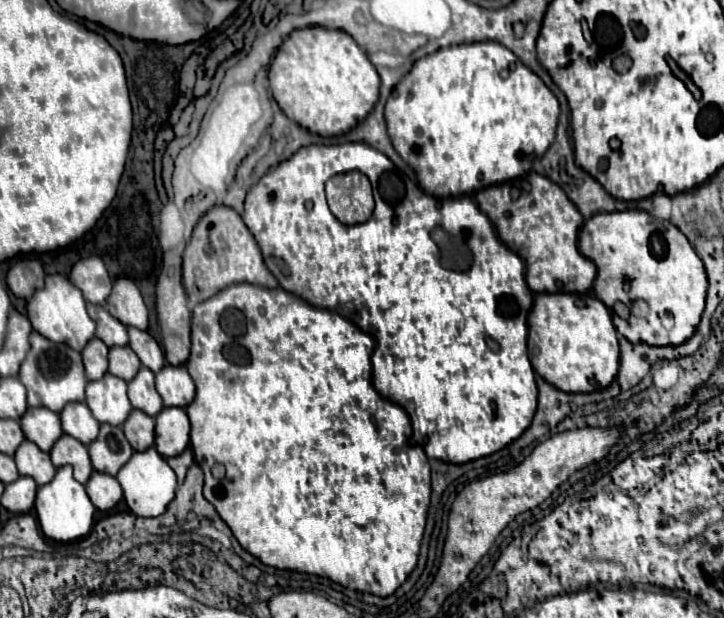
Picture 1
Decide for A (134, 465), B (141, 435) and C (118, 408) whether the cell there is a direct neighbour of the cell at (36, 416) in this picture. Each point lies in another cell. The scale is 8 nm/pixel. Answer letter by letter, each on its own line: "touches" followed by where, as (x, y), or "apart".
A: apart
B: apart
C: apart

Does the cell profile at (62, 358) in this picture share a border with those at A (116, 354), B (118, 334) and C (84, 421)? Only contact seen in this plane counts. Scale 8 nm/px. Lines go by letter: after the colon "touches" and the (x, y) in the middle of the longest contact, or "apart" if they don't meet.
A: apart
B: apart
C: touches (70, 402)

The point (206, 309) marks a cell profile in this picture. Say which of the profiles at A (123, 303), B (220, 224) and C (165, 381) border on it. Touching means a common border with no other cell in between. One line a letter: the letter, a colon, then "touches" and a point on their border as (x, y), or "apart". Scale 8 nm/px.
A: apart
B: touches (235, 283)
C: touches (194, 385)

